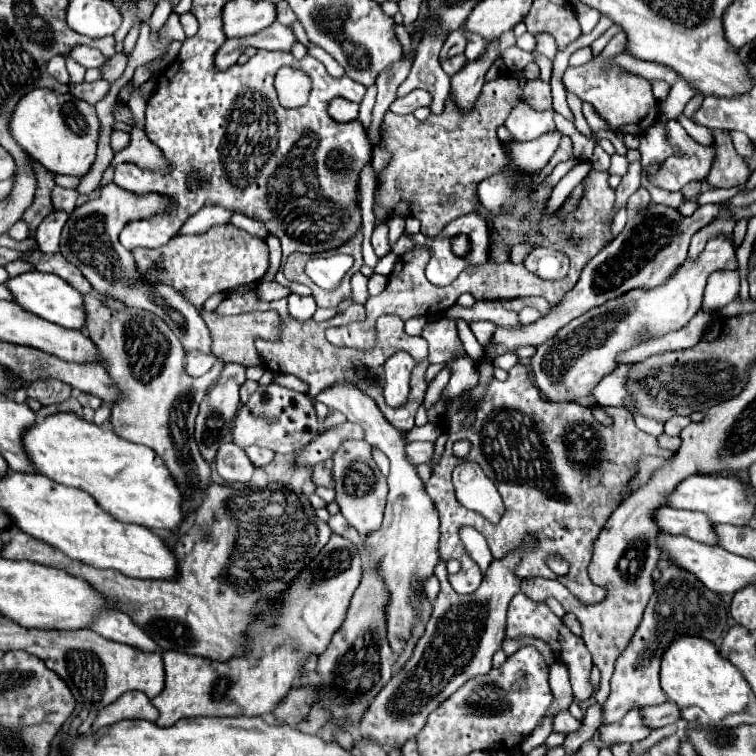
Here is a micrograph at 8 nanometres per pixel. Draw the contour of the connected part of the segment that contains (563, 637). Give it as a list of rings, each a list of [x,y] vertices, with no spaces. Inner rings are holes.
[[[517,593],[513,597],[513,601],[509,605],[509,613],[507,613],[507,639],[517,639],[517,637],[533,637],[533,639],[545,641],[553,649],[557,659],[567,667],[575,699],[585,701],[591,697],[593,689],[589,685],[589,671],[591,671],[593,663],[591,663],[591,655],[587,653],[587,647],[583,645],[583,639],[577,637],[575,633],[571,633],[563,625],[563,621],[551,613],[551,609],[545,603],[535,603],[523,593]]]

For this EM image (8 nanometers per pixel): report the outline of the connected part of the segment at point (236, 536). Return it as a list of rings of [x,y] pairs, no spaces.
[[[211,483],[205,491],[201,509],[195,513],[195,525],[177,539],[177,547],[173,549],[175,559],[179,561],[179,581],[139,581],[123,577],[123,573],[115,573],[115,569],[95,569],[91,565],[71,561],[57,549],[27,537],[27,533],[13,533],[11,541],[5,543],[1,557],[29,559],[63,569],[75,577],[83,577],[99,595],[103,595],[119,611],[125,611],[163,651],[175,649],[179,653],[227,661],[233,655],[243,653],[243,631],[255,613],[255,601],[283,593],[295,573],[299,573],[303,565],[307,565],[323,549],[323,545],[327,545],[329,537],[329,525],[315,515],[309,499],[289,485],[273,483],[271,487],[257,489]]]

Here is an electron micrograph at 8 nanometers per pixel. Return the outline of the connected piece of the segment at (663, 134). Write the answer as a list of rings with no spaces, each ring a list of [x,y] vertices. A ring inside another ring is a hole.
[[[655,123],[651,125],[651,129],[647,129],[647,133],[641,135],[641,165],[647,167],[653,161],[663,161],[667,159],[671,153],[675,153],[675,149],[671,149],[671,145],[667,145],[667,123]]]

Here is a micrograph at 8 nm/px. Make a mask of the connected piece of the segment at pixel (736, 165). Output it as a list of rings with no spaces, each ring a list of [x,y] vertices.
[[[713,131],[713,137],[715,137],[715,163],[711,167],[711,173],[707,175],[707,181],[713,187],[745,185],[751,173],[745,159],[735,153],[729,133]]]

